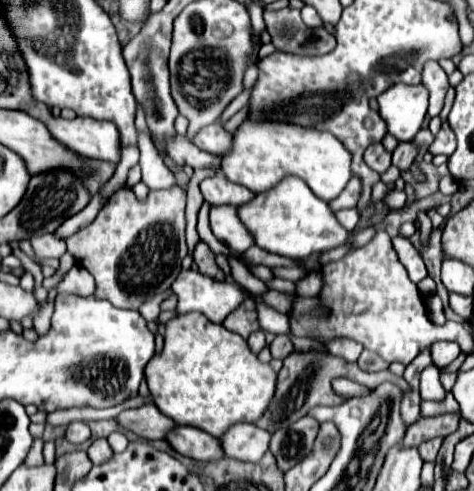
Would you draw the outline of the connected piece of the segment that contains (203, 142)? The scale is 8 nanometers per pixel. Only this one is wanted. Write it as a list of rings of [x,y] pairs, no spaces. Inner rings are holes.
[[[215,122],[215,124],[209,124],[207,128],[199,130],[193,144],[199,146],[201,150],[209,152],[209,154],[215,154],[215,156],[223,158],[233,148],[233,134],[227,132],[219,122]]]

